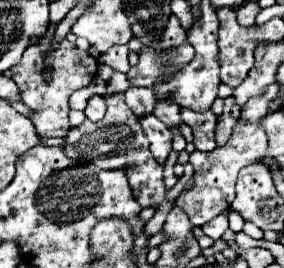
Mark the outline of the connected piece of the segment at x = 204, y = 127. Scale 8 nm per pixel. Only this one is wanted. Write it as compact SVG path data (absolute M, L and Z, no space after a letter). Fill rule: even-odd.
M181 109L181 119L193 129L193 143L195 149L199 151L213 151L217 147L215 143L215 125L217 125L217 115L207 109L203 113L191 111L191 109Z

